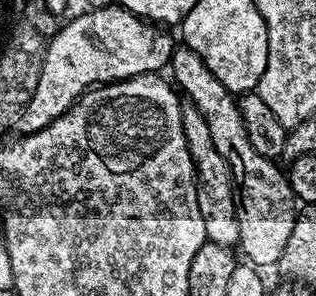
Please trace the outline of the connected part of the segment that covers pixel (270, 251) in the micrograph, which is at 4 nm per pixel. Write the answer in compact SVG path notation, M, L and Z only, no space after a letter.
M177 47L172 54L171 72L175 87L181 93L184 91L202 118L206 118L206 126L210 126L210 138L214 138L214 150L218 150L218 154L222 154L228 163L238 218L238 248L242 256L244 251L243 259L253 266L275 265L282 250L286 250L286 241L290 238L290 230L294 230L298 215L298 201L292 193L292 187L288 185L287 175L281 169L279 172L273 161L262 158L262 154L250 146L237 97L226 90L226 86L222 86L214 74L210 74L206 62L202 62L194 50Z

